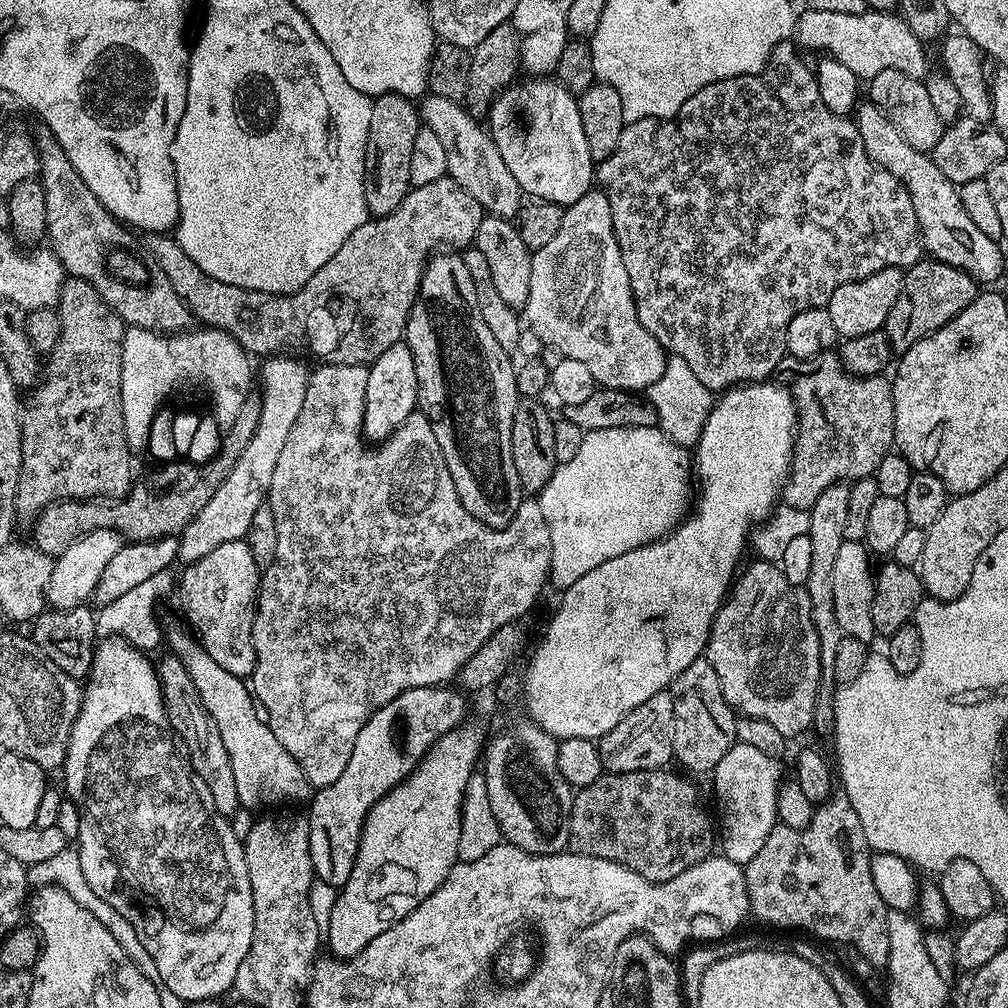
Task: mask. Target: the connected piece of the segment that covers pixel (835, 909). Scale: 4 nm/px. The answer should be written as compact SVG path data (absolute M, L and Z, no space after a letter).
M833 794L815 809L812 821L804 829L790 829L784 824L777 823L775 828L770 830L770 838L766 838L766 843L762 845L762 850L750 858L748 864L743 865L744 877L746 878L746 890L748 891L748 906L753 917L757 916L764 924L773 924L776 928L801 928L809 937L820 940L833 940L836 944L849 944L856 948L856 952L864 960L869 960L872 964L887 965L890 954L890 934L888 933L888 914L890 909L882 902L882 897L878 895L878 890L874 887L874 877L870 875L870 862L873 853L866 842L866 834L862 834L862 822L858 822L858 814L850 806L847 796L843 794Z

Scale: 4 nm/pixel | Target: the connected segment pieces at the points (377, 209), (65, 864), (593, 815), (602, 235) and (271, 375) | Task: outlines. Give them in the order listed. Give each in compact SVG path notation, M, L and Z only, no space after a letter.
M387 92L373 99L364 163L364 197L373 217L385 216L398 210L412 188L410 154L414 151L414 138L421 126L417 105L409 97L399 96L397 92Z
M66 846L62 850L62 854L57 854L54 858L47 859L46 862L31 865L28 868L28 883L32 886L51 886L66 890L66 894L70 894L70 898L74 898L74 902L78 902L78 906L82 906L82 910L90 910L90 914L94 914L94 918L98 918L98 922L102 922L102 926L106 926L106 930L110 930L110 934L114 934L114 938L122 946L122 950L126 950L126 954L136 963L143 976L147 976L153 982L159 981L158 966L154 962L154 958L150 958L146 946L142 946L142 942L138 942L138 934L134 930L134 926L130 926L130 922L126 922L126 918L122 914L118 914L118 910L114 910L114 906L110 902L106 902L106 898L98 898L98 894L94 894L90 882L86 882L80 853L75 847Z
M663 767L633 772L605 771L597 780L590 782L590 786L579 789L572 797L568 848L580 856L618 862L654 884L664 884L670 878L678 878L678 874L690 870L690 866L701 864L713 855L714 820L700 805L699 790L687 780L687 775L679 776L668 771L672 770Z
M589 190L585 196L578 198L578 202L567 205L564 208L562 226L558 226L558 234L554 234L554 238L550 238L550 242L546 242L546 246L542 246L532 252L530 298L526 298L522 312L526 317L527 327L532 328L533 332L538 334L544 346L552 344L553 350L560 352L556 354L559 354L561 357L569 356L578 362L583 362L590 370L590 374L594 374L596 383L601 388L646 390L658 378L662 378L662 370L666 363L666 349L657 342L654 334L650 334L650 330L646 330L646 326L642 326L642 322L638 318L634 294L630 290L630 274L626 274L626 265L622 263L622 250L618 246L618 238L614 234L614 218L610 214L610 202L608 201L608 193L606 192Z
M273 354L263 361L258 368L258 388L260 393L260 413L258 428L254 430L254 438L242 450L242 458L230 470L230 478L214 490L214 498L198 510L194 522L186 526L178 539L178 560L187 566L198 562L198 558L206 558L218 546L226 542L245 539L250 530L250 521L260 507L268 499L270 482L274 478L274 466L278 466L278 454L282 454L282 446L286 446L286 438L290 438L290 430L294 430L294 422L298 422L298 414L302 414L302 398L306 398L306 386L310 375L300 360L295 360L292 354Z

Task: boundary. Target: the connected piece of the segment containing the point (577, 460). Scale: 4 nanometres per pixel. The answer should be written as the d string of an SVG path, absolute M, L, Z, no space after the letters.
M659 427L585 432L578 454L574 454L570 462L557 464L550 482L546 482L538 494L546 526L550 526L551 587L563 590L574 586L574 582L578 582L582 574L590 574L594 566L602 566L602 562L610 562L610 558L618 558L618 554L626 554L668 535L686 515L691 484L693 487L694 460L689 449L676 444Z

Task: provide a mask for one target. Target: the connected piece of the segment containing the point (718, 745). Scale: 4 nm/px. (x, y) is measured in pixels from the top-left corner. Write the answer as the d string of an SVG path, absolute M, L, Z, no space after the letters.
M700 657L692 662L682 674L678 674L672 680L668 691L674 702L674 733L673 741L671 742L673 759L678 764L680 762L686 768L684 770L689 773L711 773L730 746L737 741L737 717L722 694L721 683L718 682L718 674L715 673L712 664L705 657Z

